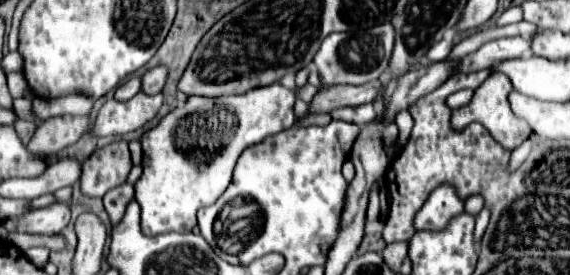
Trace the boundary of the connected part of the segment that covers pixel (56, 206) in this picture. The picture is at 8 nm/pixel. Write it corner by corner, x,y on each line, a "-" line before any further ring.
53,202
45,208
21,216
19,232
31,234
59,234
71,220
71,206
67,202

